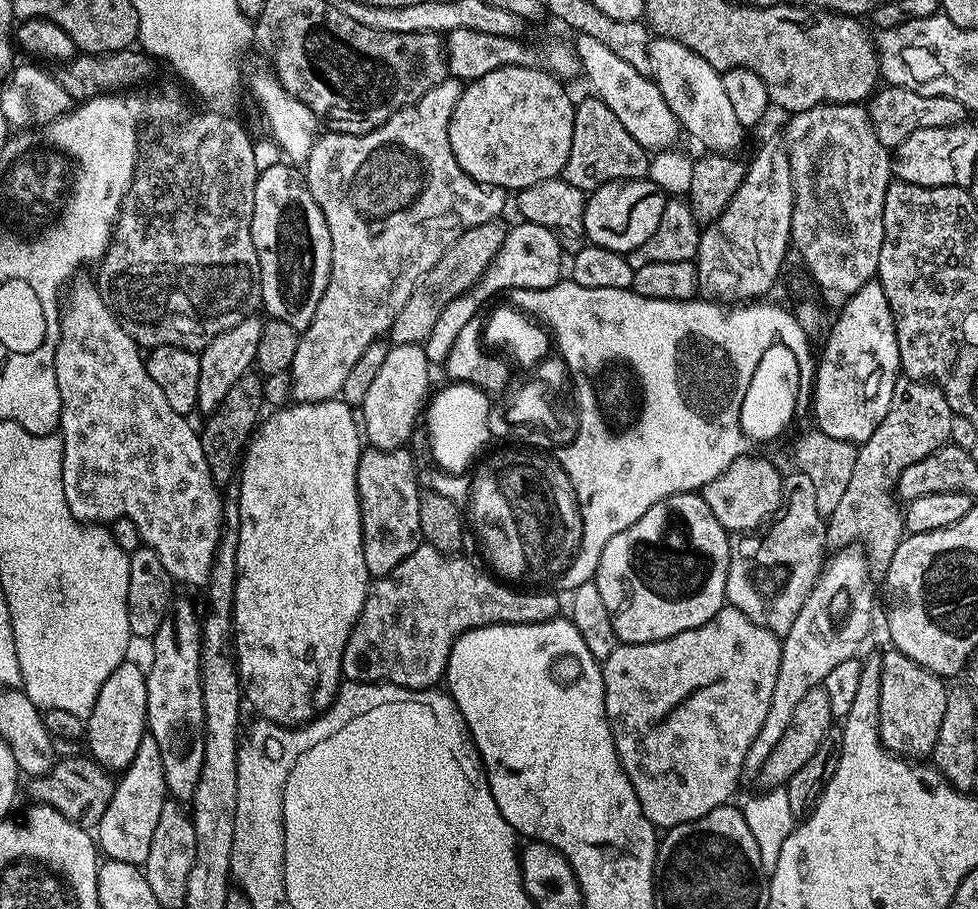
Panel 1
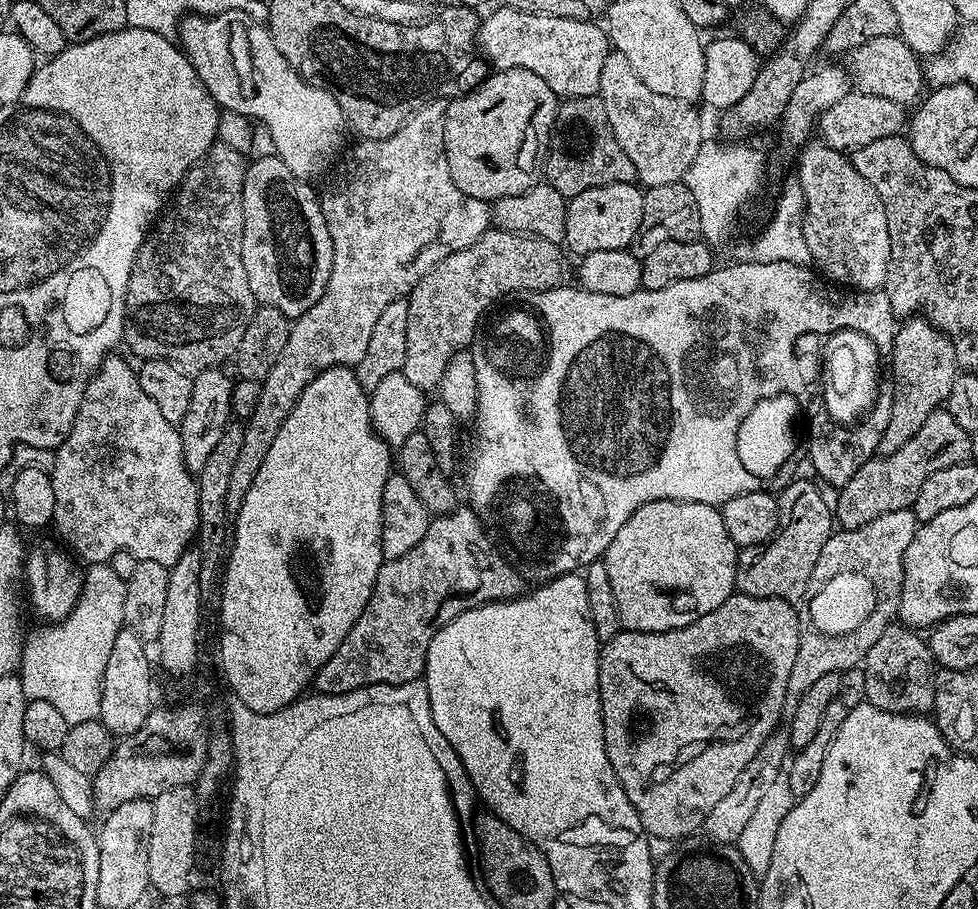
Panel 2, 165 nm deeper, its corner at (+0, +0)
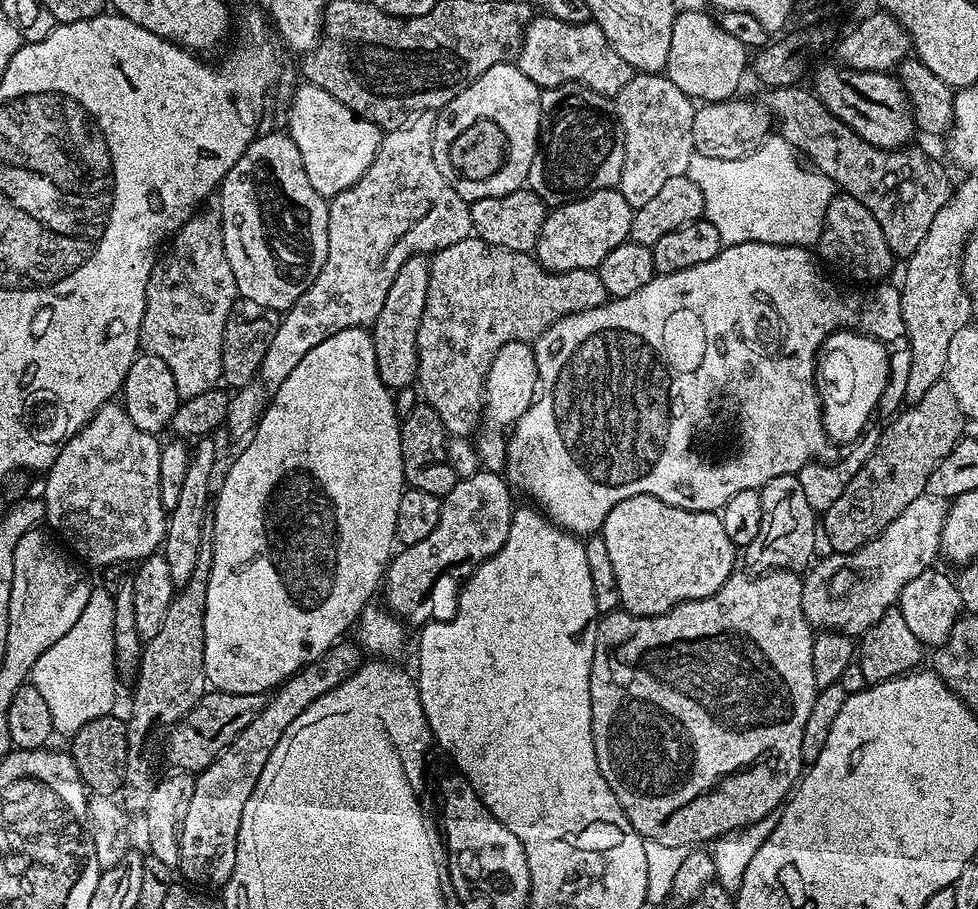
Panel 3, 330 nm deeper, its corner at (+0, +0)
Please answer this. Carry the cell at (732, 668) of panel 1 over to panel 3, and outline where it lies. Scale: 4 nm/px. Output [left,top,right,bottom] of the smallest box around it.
[590,570,818,850]

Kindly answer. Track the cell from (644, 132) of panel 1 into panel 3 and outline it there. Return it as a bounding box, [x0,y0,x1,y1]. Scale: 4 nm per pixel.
[614,72,697,210]

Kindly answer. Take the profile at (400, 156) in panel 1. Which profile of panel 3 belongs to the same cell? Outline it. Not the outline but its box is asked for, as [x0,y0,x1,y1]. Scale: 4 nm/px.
[258,112,473,390]

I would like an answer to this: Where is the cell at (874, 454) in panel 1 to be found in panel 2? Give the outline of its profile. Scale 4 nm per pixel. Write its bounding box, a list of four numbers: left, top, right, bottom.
[881,318,958,453]

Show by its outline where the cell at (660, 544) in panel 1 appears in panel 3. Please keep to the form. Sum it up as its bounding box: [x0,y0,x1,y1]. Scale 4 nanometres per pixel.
[602,496,738,616]

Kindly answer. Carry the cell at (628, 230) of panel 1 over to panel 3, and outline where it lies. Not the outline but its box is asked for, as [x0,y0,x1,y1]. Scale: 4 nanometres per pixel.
[534,187,633,272]

